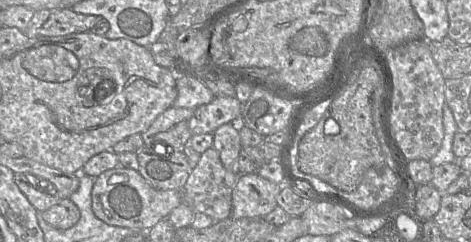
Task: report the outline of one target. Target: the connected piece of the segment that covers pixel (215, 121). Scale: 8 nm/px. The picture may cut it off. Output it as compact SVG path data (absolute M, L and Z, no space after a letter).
M216 96L208 103L199 106L190 120L191 134L213 133L223 124L239 118L242 103L235 97Z

